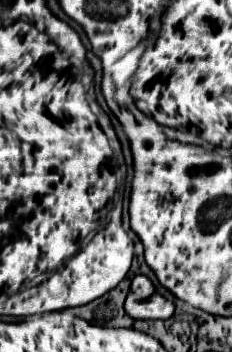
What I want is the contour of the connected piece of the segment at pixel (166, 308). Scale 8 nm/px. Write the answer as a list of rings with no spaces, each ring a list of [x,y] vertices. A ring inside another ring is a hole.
[[[128,294],[126,312],[134,320],[168,320],[174,314],[174,304],[160,294],[152,294],[148,300],[138,300],[136,294]]]

